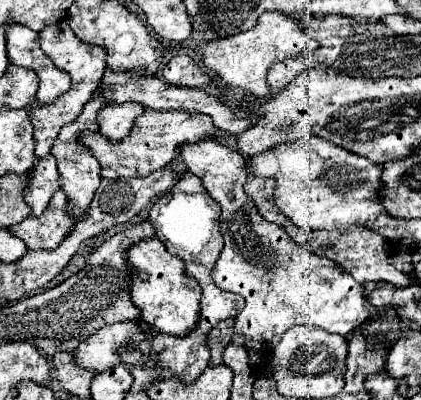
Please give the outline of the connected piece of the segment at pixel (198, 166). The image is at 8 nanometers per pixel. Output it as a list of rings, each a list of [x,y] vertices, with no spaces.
[[[216,139],[182,145],[180,151],[182,151],[182,157],[184,157],[188,169],[196,177],[202,179],[202,185],[206,187],[210,197],[220,203],[220,209],[222,209],[220,229],[222,229],[222,237],[224,237],[224,249],[212,269],[212,279],[220,289],[234,291],[246,299],[246,307],[236,315],[234,325],[236,325],[236,331],[240,331],[246,337],[248,349],[264,351],[264,345],[276,347],[280,337],[284,335],[284,331],[294,325],[312,325],[312,327],[326,329],[328,333],[338,333],[338,335],[346,337],[358,325],[364,323],[366,307],[362,301],[362,285],[354,277],[350,277],[350,273],[336,261],[316,265],[318,261],[314,261],[314,255],[310,251],[306,251],[298,243],[294,243],[282,227],[260,217],[254,201],[250,201],[250,197],[244,191],[246,161],[240,153],[236,153],[230,147],[220,145]]]

